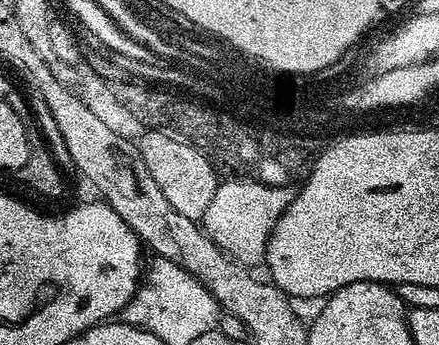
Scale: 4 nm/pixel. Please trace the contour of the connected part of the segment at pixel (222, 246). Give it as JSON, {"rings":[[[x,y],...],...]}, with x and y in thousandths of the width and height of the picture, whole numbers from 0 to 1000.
{"rings":[[[522,513],[494,536],[487,580],[478,580],[478,603],[469,603],[465,617],[460,664],[497,722],[535,757],[549,765],[590,762],[599,751],[629,641],[667,571],[667,554],[656,539],[608,539],[558,513]]]}

